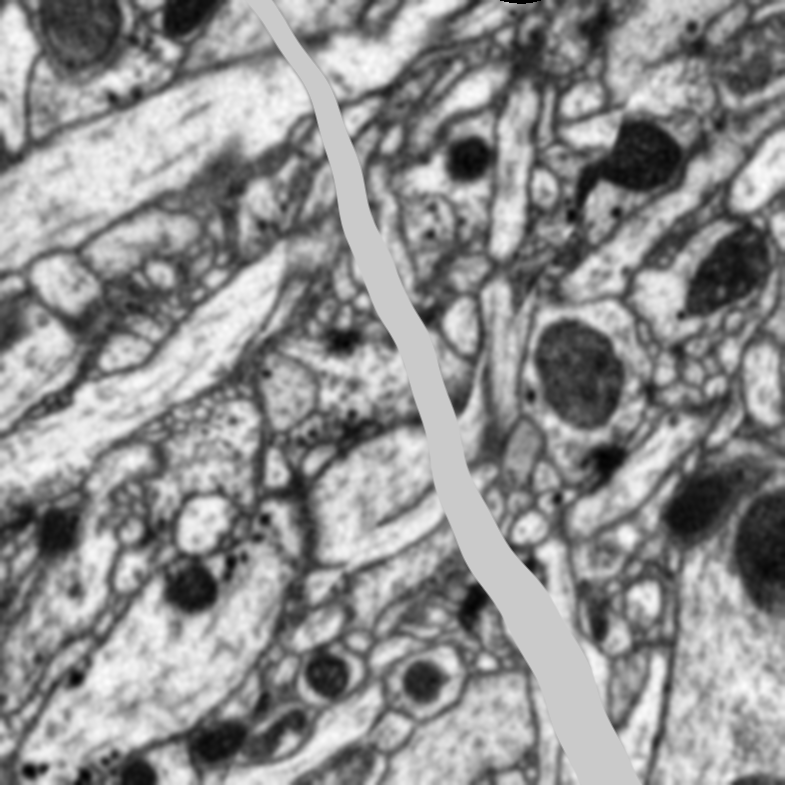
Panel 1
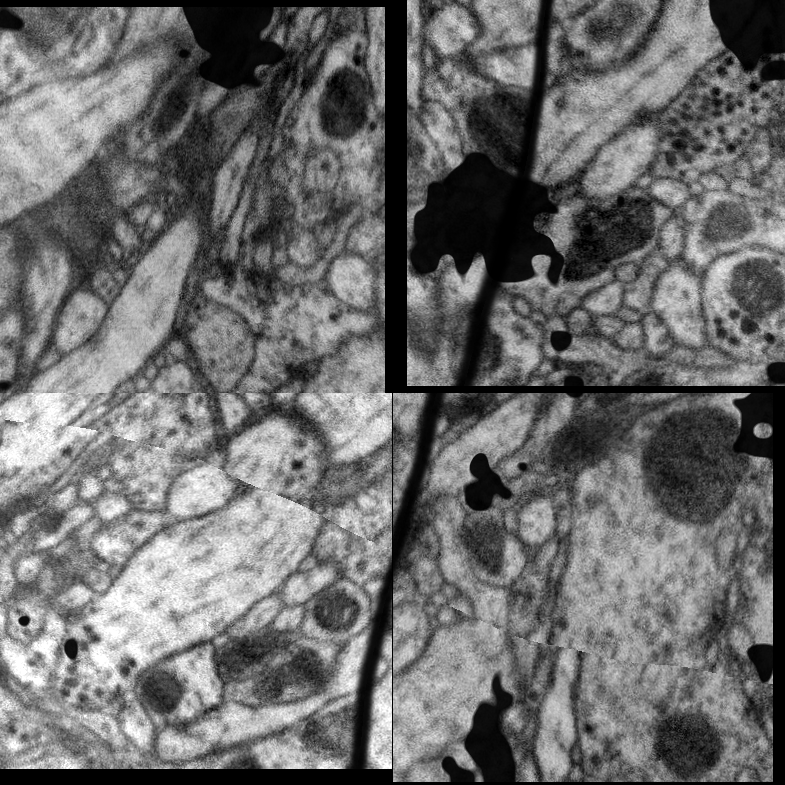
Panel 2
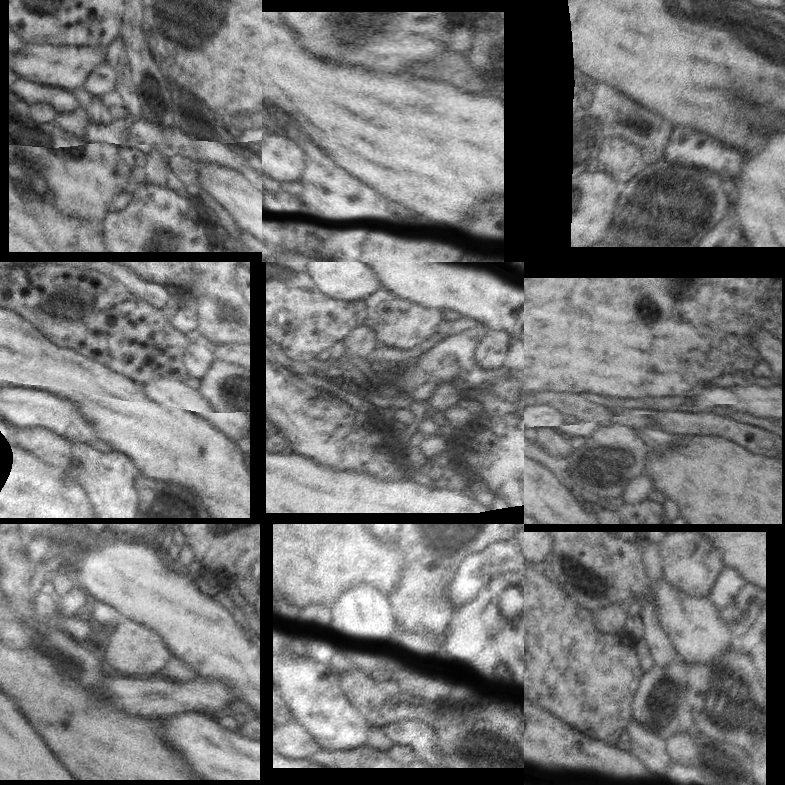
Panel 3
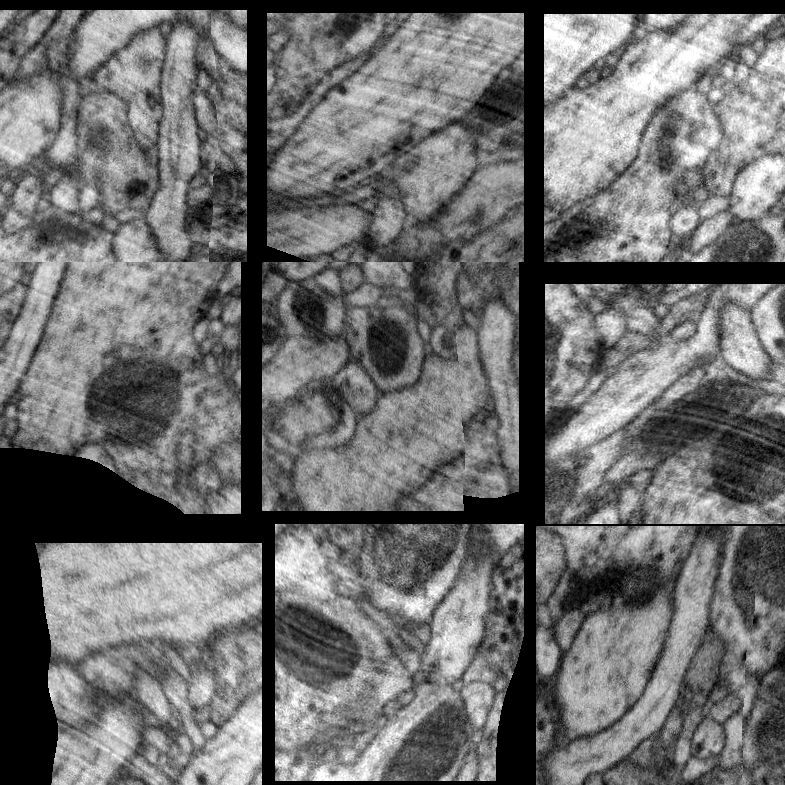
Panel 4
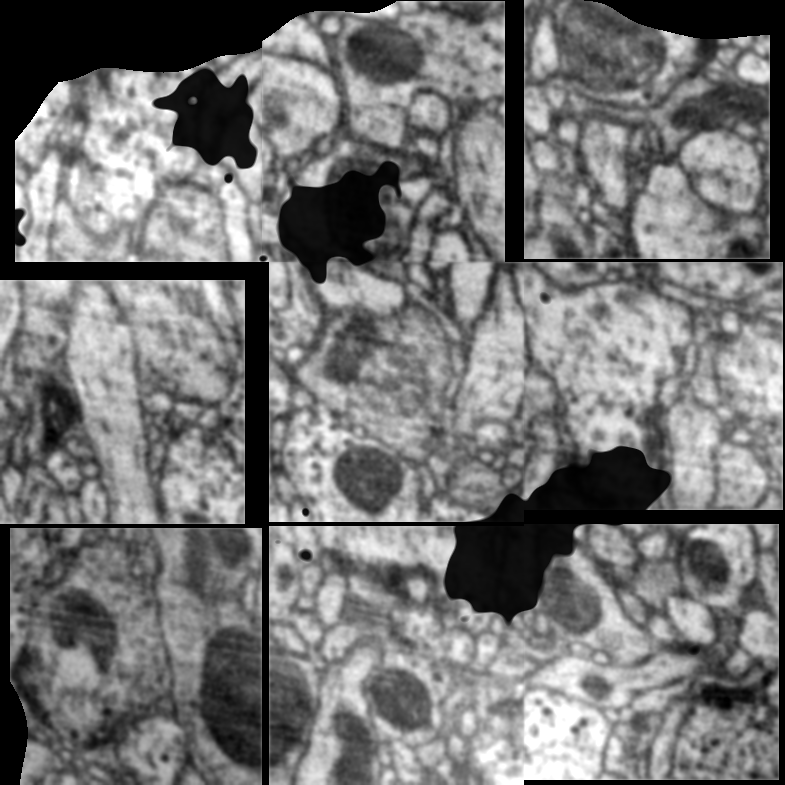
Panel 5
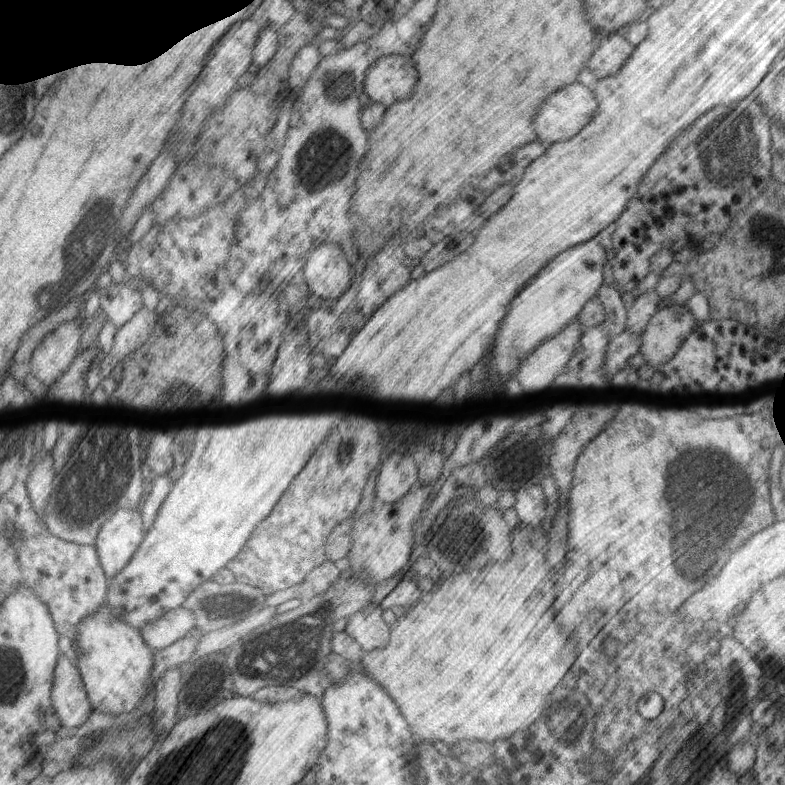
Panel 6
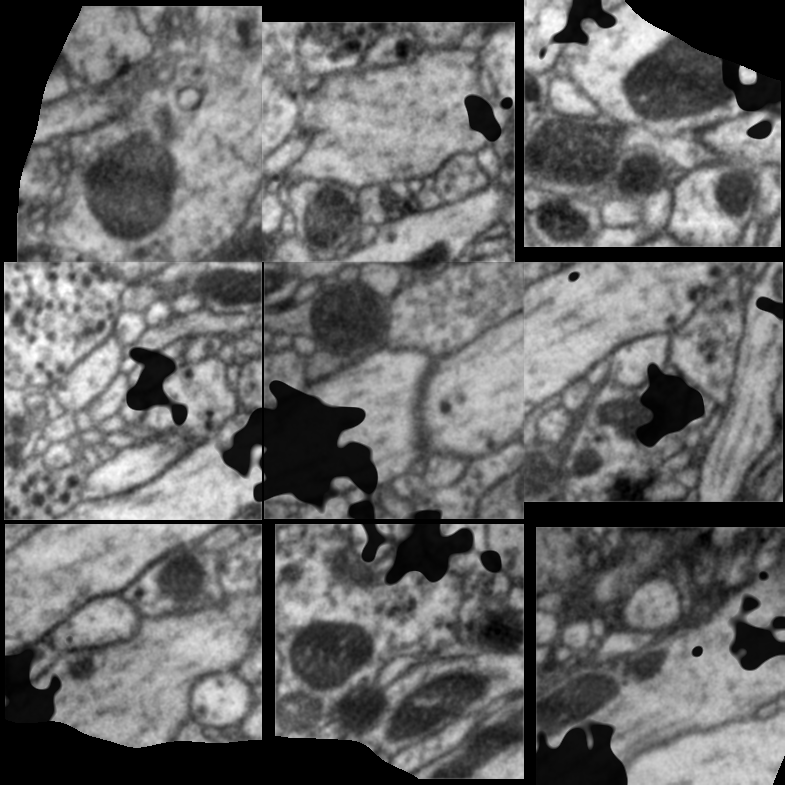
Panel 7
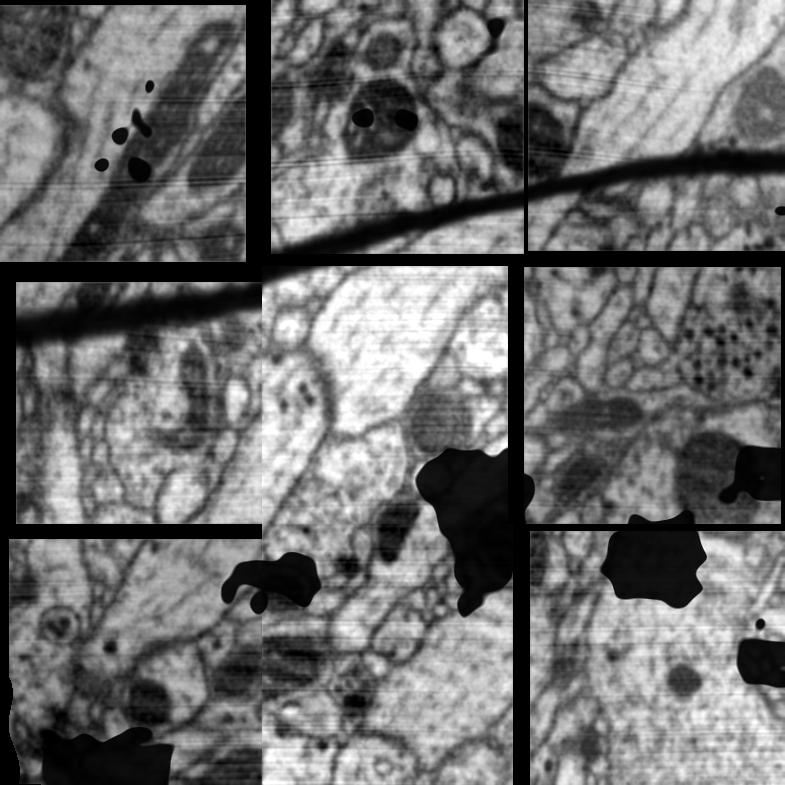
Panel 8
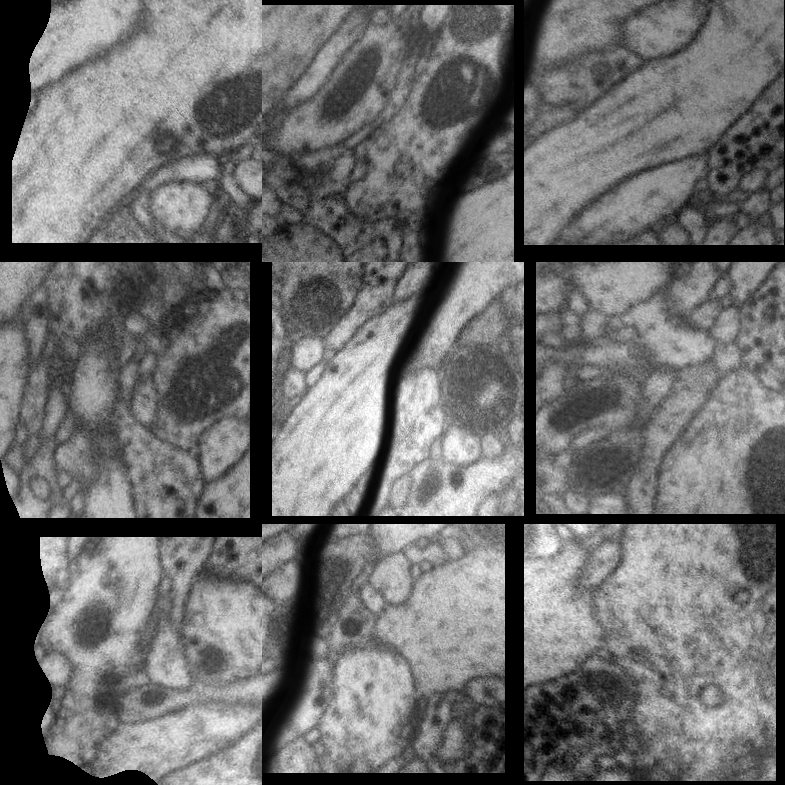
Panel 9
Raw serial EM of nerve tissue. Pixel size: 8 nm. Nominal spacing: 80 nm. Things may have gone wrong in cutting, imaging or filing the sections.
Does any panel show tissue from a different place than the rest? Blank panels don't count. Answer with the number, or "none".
5

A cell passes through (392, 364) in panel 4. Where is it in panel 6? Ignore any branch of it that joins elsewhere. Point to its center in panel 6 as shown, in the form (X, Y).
(368, 629)

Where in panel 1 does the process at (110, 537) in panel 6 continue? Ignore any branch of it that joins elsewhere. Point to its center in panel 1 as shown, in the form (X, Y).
(205, 520)

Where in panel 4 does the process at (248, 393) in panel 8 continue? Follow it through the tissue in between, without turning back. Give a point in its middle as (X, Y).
(546, 654)

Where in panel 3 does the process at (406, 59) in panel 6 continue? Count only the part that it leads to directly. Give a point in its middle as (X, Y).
(361, 617)

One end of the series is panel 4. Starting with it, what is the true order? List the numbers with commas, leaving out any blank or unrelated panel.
4, 1, 2, 3, 8, 7, 9, 6

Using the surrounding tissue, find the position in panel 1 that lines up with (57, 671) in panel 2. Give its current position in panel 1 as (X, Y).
(35, 744)

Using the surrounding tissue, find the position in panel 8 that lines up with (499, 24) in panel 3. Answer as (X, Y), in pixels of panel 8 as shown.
(473, 428)

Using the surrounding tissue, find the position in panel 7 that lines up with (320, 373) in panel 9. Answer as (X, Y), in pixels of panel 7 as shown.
(546, 403)

